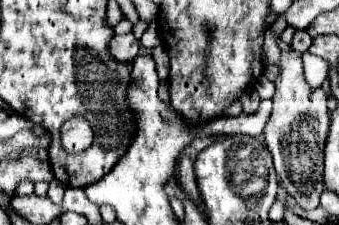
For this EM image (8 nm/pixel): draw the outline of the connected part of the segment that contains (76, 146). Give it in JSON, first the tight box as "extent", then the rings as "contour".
{"extent":[61,116,93,154],"contour":[[[73,116],[61,126],[61,146],[69,154],[85,152],[93,144],[93,126],[83,116]]]}

